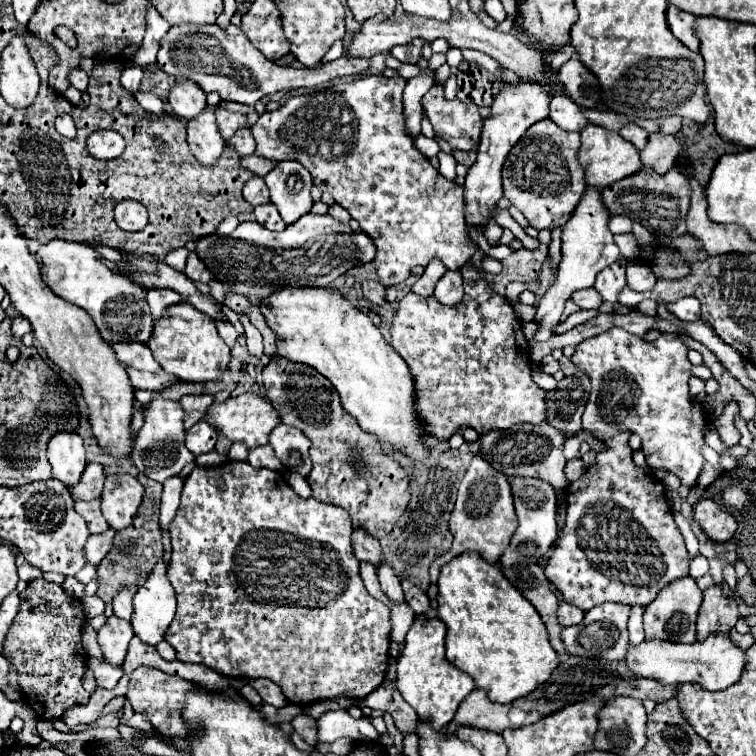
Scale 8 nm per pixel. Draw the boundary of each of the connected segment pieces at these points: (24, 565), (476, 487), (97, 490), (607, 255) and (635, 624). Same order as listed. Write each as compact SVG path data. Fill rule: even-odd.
M22 554L16 556L16 566L18 566L18 576L20 576L20 580L24 580L24 582L32 582L32 580L36 580L36 578L44 578L44 572L42 572L40 568L28 564Z
M474 456L466 476L458 486L458 498L450 518L450 532L454 536L452 550L438 556L430 566L430 579L437 580L443 565L462 552L478 552L486 562L496 564L508 546L516 530L516 512L512 504L512 494L508 488L508 478L496 472L482 456Z
M88 464L80 484L76 484L76 488L68 488L68 490L74 500L94 500L94 498L100 498L100 494L102 494L104 478L106 476L102 470L102 464Z
M586 186L586 192L580 198L576 210L572 212L570 220L562 226L562 260L560 260L554 284L548 288L548 292L544 294L544 298L538 304L536 322L540 324L540 330L534 336L534 340L546 342L552 336L554 326L560 322L560 314L564 310L566 300L572 296L572 292L576 292L580 288L594 286L596 274L602 272L606 266L610 266L612 262L616 262L620 258L618 246L614 244L612 232L608 230L610 216L612 214L604 206L602 192L594 186Z
M632 606L630 620L628 620L628 632L630 632L630 642L632 644L640 644L644 640L642 614L644 614L644 606Z

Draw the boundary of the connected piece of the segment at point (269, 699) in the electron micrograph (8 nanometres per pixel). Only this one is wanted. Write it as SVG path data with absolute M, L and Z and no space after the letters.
M258 678L258 680L250 680L250 684L258 690L258 694L262 696L262 700L266 704L272 704L276 708L282 708L288 704L286 696L282 694L282 690L278 688L278 684L272 684L270 680L264 680L264 678Z

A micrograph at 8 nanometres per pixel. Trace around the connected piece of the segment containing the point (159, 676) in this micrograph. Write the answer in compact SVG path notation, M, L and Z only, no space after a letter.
M140 666L130 674L130 684L128 684L126 698L132 704L134 712L144 714L162 736L166 736L166 738L170 738L170 736L184 738L188 732L184 728L180 708L184 706L186 692L190 692L190 690L194 690L192 682L186 682L186 680L182 680L178 676L168 676L168 674L164 674L164 672L156 670L156 668Z

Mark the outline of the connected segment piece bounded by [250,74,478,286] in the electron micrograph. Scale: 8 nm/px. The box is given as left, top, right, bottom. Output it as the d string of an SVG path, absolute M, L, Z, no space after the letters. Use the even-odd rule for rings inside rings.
M382 74L338 82L314 94L288 98L278 110L264 112L250 128L256 138L258 156L274 162L300 162L310 172L314 184L322 192L330 192L334 200L360 224L362 232L374 240L378 248L374 266L382 286L404 282L414 266L428 266L432 258L442 260L446 270L460 270L478 250L478 246L468 242L466 236L462 186L444 178L414 146L414 138L406 132L402 104L404 86L404 78L386 78Z

